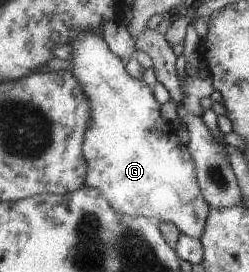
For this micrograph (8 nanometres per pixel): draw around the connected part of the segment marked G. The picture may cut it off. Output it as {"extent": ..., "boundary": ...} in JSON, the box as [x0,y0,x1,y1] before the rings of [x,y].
{"extent":[67,32,209,239],"boundary":[[[91,32],[79,34],[79,37],[67,44],[72,48],[72,58],[68,59],[72,62],[71,74],[79,81],[83,87],[84,95],[91,102],[91,119],[87,121],[86,131],[83,133],[84,141],[82,145],[83,156],[87,160],[87,175],[83,185],[99,189],[105,198],[110,202],[111,206],[118,212],[127,216],[146,216],[152,220],[165,221],[173,223],[180,234],[190,236],[191,238],[199,239],[203,235],[203,229],[206,225],[207,213],[209,205],[201,194],[198,182],[196,179],[195,165],[186,149],[186,146],[181,143],[177,133],[174,131],[174,126],[168,121],[160,117],[160,104],[152,96],[151,86],[146,85],[142,79],[133,78],[126,70],[126,64],[118,59],[113,53],[110,53],[106,42],[98,35]]]}

